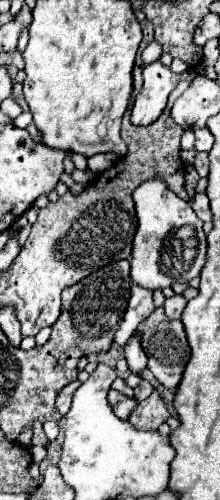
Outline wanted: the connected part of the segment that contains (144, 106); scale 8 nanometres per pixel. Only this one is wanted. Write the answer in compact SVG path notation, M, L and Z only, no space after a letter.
M160 61L144 67L144 85L132 107L134 125L152 125L164 111L168 95L184 79L184 75L172 73Z

